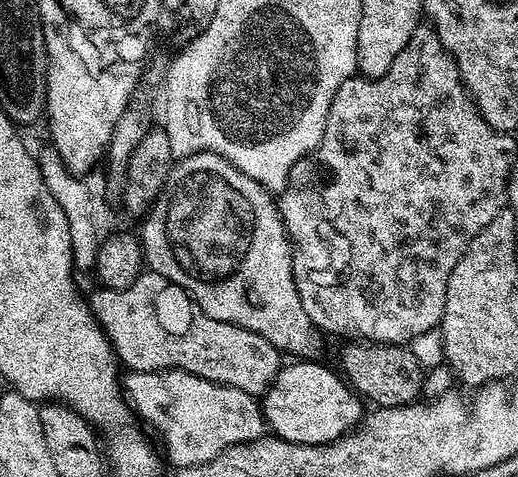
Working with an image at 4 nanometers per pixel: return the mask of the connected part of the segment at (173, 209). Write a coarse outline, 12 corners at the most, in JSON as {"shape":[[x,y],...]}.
{"shape":[[173,163],[145,265],[218,322],[316,360],[273,193]]}

